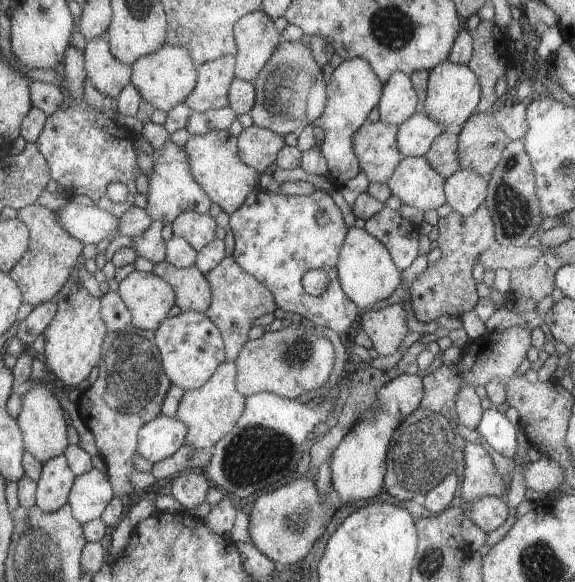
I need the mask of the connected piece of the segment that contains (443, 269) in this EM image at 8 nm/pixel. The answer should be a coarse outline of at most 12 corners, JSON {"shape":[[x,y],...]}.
{"shape":[[485,206],[439,218],[437,252],[411,285],[418,321],[459,317],[496,241]]}

